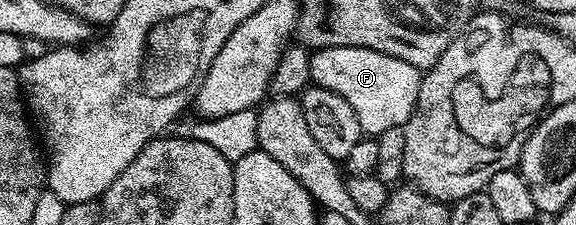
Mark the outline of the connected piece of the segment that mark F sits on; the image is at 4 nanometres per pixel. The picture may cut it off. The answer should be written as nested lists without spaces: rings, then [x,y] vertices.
[[[332,46],[319,48],[310,58],[310,78],[317,87],[332,90],[332,94],[340,94],[352,110],[356,110],[356,118],[360,122],[363,133],[367,137],[377,138],[384,130],[401,128],[413,114],[418,91],[422,85],[423,73],[416,66],[404,62],[395,56],[380,54],[376,50],[357,48],[356,46]]]

